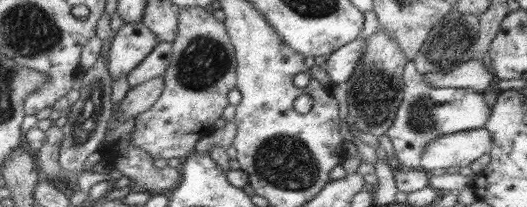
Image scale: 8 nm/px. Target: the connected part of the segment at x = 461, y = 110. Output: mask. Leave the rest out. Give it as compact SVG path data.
M412 60L404 65L402 79L402 100L385 135L390 139L394 157L403 169L421 169L421 152L430 141L442 135L483 128L491 113L482 93L466 88L427 85L423 81L423 74L417 73Z

